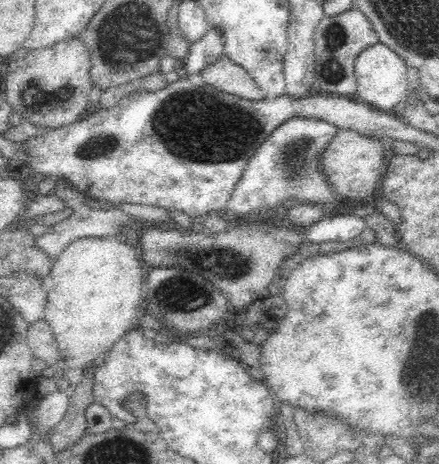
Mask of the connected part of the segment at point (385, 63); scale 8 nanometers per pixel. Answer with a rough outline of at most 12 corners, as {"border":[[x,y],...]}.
{"border":[[382,42],[354,63],[353,100],[397,112],[409,92],[403,58]]}

